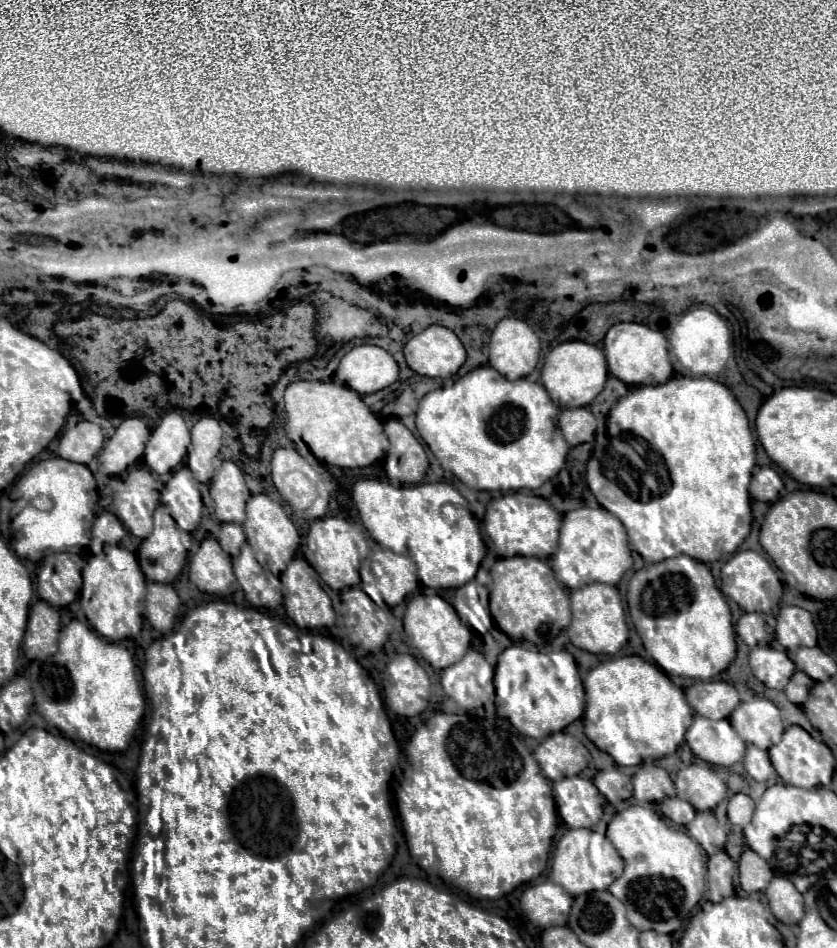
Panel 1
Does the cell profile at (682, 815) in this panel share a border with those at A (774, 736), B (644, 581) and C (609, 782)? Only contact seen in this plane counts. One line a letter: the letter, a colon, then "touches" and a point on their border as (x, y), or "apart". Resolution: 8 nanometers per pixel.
A: apart
B: apart
C: apart

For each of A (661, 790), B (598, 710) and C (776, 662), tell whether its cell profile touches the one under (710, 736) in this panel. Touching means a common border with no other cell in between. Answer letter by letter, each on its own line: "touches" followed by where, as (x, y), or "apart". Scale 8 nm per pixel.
A: apart
B: touches (689, 725)
C: apart

